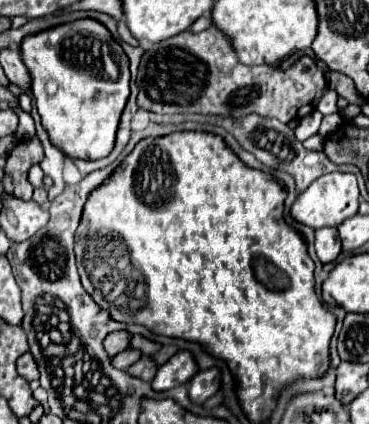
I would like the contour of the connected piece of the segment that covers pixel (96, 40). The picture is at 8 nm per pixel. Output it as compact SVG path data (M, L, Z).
M93 19L65 23L25 37L21 57L33 77L31 91L49 141L71 159L107 157L129 97L129 59L111 33Z

